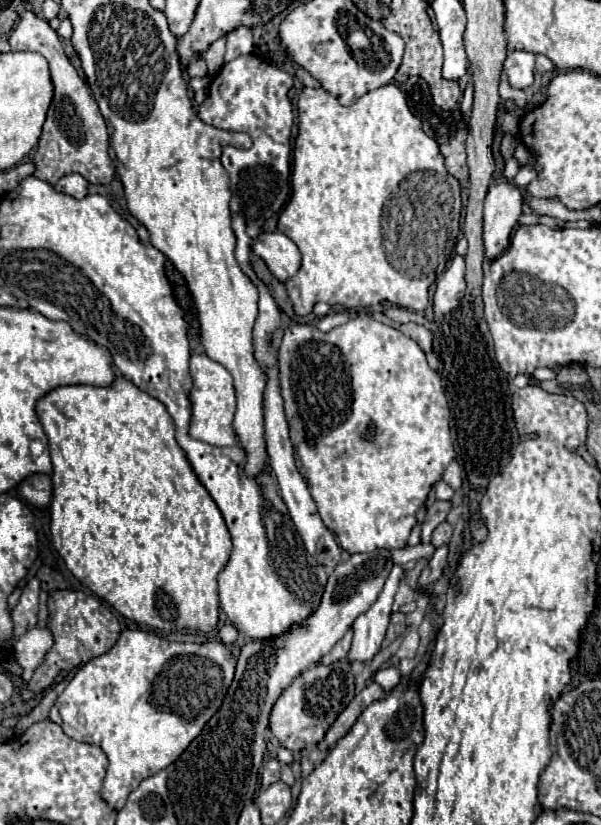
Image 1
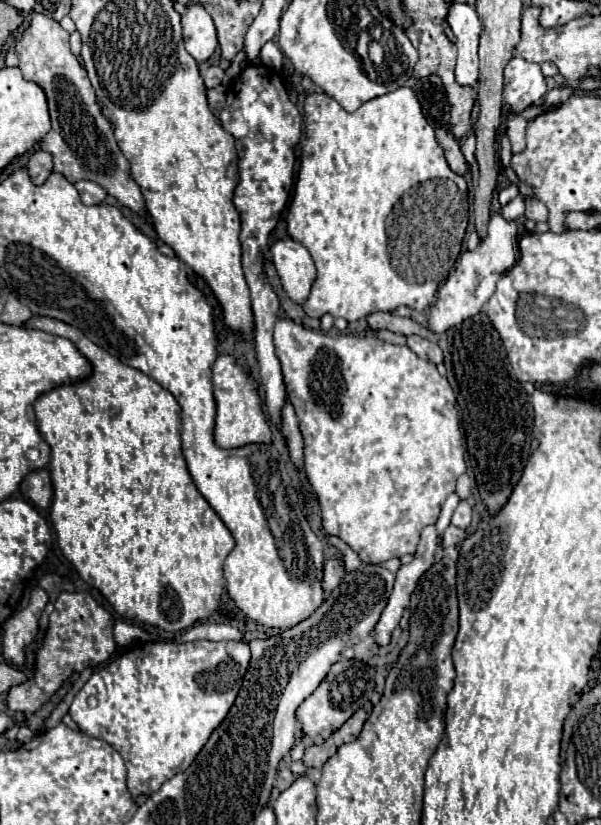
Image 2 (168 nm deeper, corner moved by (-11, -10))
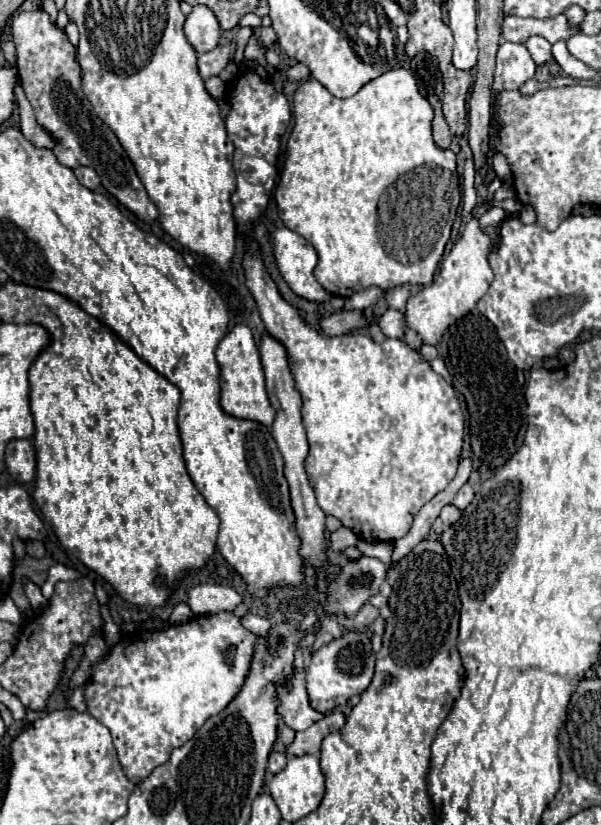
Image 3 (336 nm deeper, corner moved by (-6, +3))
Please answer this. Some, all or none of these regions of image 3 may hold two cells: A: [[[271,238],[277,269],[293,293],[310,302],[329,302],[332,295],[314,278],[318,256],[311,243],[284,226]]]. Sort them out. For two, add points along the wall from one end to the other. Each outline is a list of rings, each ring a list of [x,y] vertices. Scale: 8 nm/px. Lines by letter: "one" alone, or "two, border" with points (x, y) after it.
A: one

